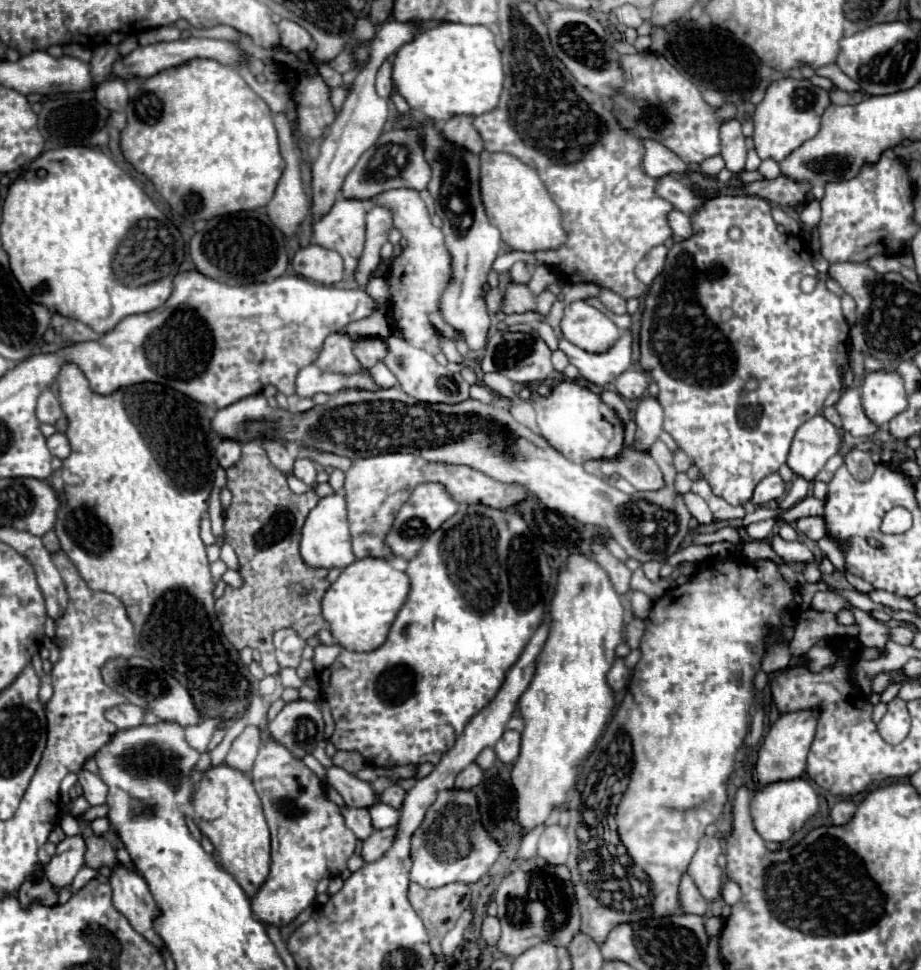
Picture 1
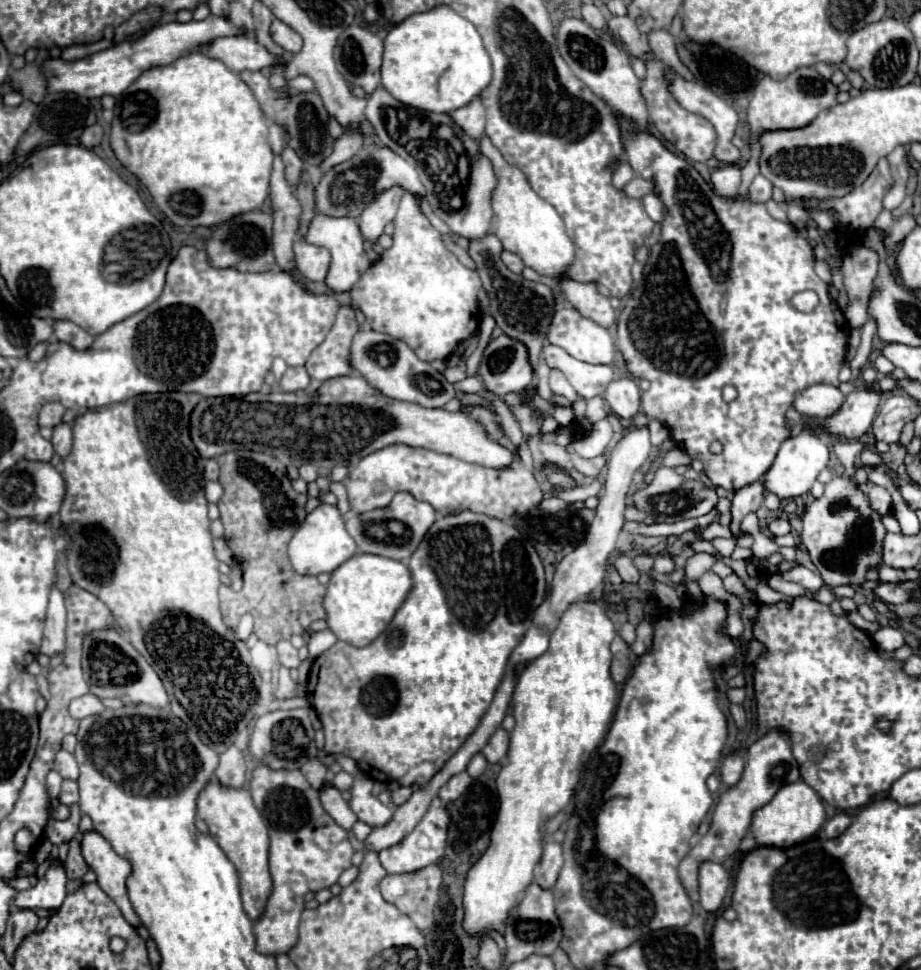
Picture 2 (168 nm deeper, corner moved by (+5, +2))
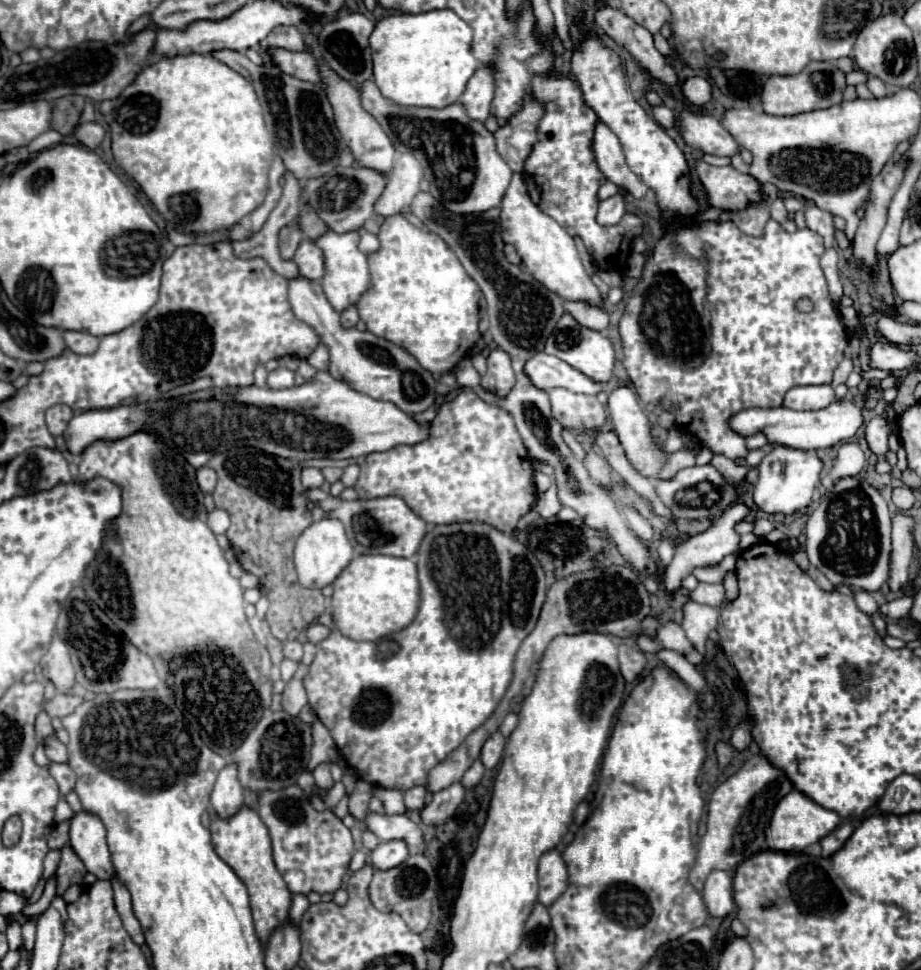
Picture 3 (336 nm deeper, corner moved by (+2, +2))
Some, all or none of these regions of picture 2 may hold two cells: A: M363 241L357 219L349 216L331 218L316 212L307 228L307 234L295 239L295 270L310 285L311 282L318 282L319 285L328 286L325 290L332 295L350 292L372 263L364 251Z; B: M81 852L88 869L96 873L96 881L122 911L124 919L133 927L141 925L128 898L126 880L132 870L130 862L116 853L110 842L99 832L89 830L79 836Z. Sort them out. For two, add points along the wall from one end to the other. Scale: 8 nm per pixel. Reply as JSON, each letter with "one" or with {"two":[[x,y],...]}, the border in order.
{"A":{"two":[[300,237],[309,243],[324,247],[329,252],[329,266],[322,284]]},"B":"one"}

